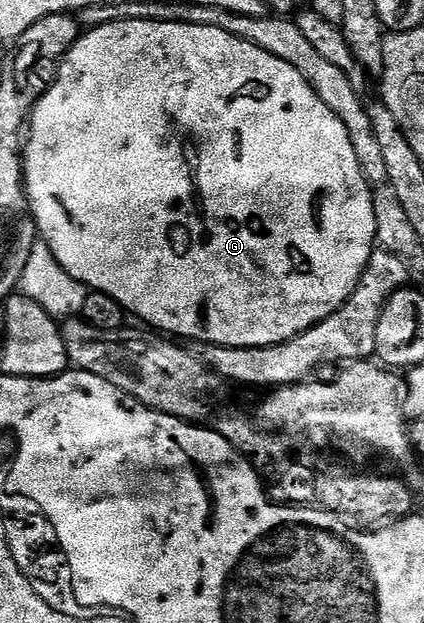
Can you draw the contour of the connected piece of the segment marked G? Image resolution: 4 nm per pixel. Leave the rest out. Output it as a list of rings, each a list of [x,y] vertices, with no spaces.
[[[135,20],[117,21],[112,24],[92,27],[84,31],[74,46],[63,55],[59,63],[59,73],[55,81],[49,86],[49,90],[36,102],[31,112],[29,121],[29,135],[25,140],[25,147],[21,153],[23,161],[23,186],[27,190],[27,207],[31,209],[31,217],[35,219],[38,235],[48,244],[54,258],[60,263],[65,273],[71,275],[79,283],[83,283],[88,290],[109,294],[128,313],[140,316],[147,324],[152,324],[152,329],[160,333],[172,332],[175,336],[184,336],[190,342],[202,342],[205,344],[220,344],[221,346],[269,346],[280,344],[305,330],[309,330],[317,322],[321,322],[326,316],[332,316],[348,298],[355,293],[360,278],[363,276],[365,266],[369,262],[372,252],[376,251],[375,219],[373,218],[373,198],[371,188],[363,177],[361,166],[357,162],[357,154],[353,154],[353,142],[349,142],[349,130],[345,130],[345,122],[317,98],[313,86],[301,78],[301,73],[293,70],[289,62],[281,62],[281,58],[273,58],[261,46],[255,46],[243,38],[235,37],[225,30],[216,27],[178,24],[177,22]]]

